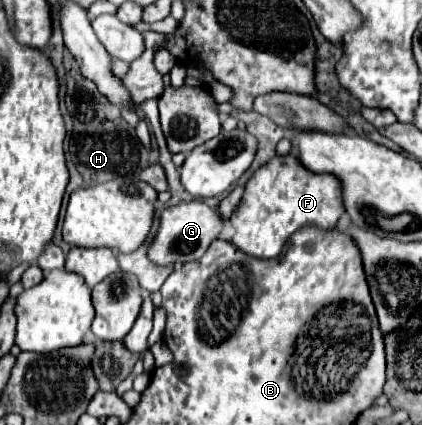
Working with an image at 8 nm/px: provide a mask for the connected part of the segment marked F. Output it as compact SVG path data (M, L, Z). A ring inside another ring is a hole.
M291 154L275 156L249 178L245 194L233 210L229 218L231 226L235 228L231 244L251 258L273 260L281 254L281 248L291 234L305 226L333 230L343 212L339 180L335 176L313 174L305 170Z

